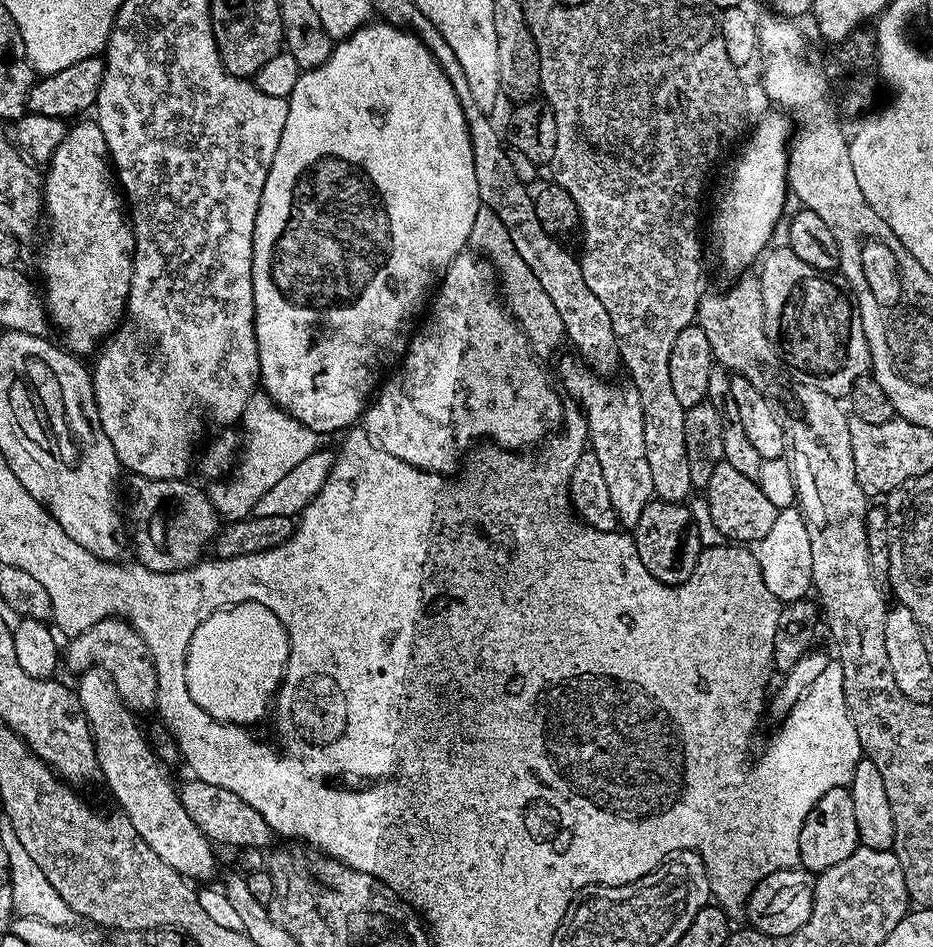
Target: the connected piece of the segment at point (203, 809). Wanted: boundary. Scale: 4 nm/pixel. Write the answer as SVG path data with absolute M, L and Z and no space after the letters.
M188 778L184 785L179 785L178 791L186 814L190 814L190 822L194 822L194 826L198 826L198 830L202 830L204 837L211 840L213 845L229 844L235 850L267 849L274 829L268 825L266 818L262 818L261 812L254 810L250 802L242 802L242 798L234 794L232 789L210 786L208 780Z

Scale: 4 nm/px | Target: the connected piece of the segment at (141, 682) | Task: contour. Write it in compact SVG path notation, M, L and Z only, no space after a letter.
M108 616L104 620L94 622L82 634L71 637L67 641L66 651L62 660L75 674L83 674L89 668L100 668L114 682L118 694L126 702L126 706L133 714L153 711L156 708L158 694L158 674L152 657L146 654L144 639L132 629L127 620L115 616Z

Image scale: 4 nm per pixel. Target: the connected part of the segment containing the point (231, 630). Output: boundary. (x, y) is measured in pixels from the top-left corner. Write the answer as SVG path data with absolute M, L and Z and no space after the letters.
M264 604L261 608L245 605L244 608L236 608L236 612L220 610L220 616L208 614L212 620L208 619L208 624L204 624L200 632L196 632L192 648L183 648L182 670L179 671L178 678L183 681L184 688L188 688L187 696L196 696L194 707L197 710L203 706L206 714L213 716L221 724L253 726L267 712L269 715L276 691L284 682L284 669L289 658L288 632L278 614L274 614L274 610L266 610Z

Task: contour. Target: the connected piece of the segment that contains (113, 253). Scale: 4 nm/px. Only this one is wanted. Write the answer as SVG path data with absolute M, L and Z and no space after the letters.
M84 119L65 131L64 140L46 165L44 212L48 241L40 256L47 317L51 327L60 331L63 347L80 358L91 357L117 331L120 319L125 319L132 255L136 253L136 239L108 154L106 134L102 134L95 119Z

